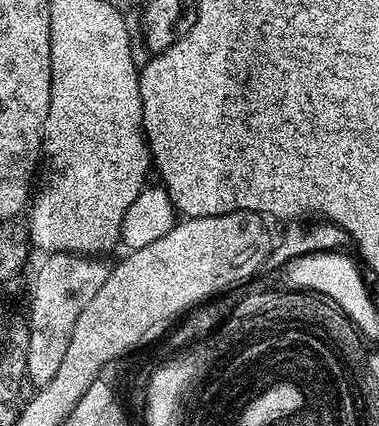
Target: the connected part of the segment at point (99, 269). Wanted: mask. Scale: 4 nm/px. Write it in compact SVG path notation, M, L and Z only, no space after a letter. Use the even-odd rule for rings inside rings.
M56 252L45 257L42 269L34 280L34 297L30 300L28 323L30 326L30 341L28 342L28 362L26 370L29 379L35 380L35 385L45 386L52 378L56 378L56 370L60 370L60 362L64 362L64 354L68 354L68 346L72 342L72 330L76 330L76 321L84 314L84 306L100 294L100 286L108 282L111 265L105 264L105 259L93 256L79 256L77 252Z

